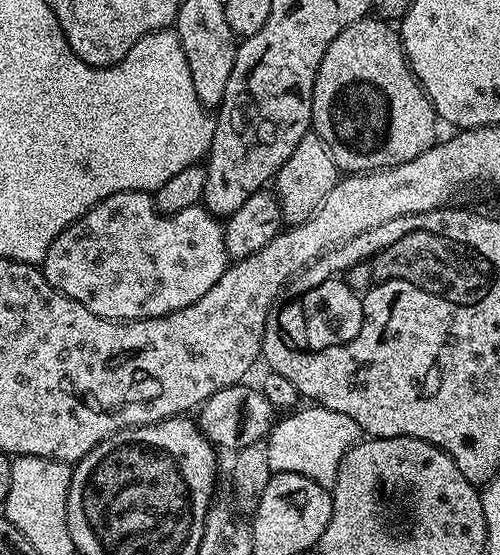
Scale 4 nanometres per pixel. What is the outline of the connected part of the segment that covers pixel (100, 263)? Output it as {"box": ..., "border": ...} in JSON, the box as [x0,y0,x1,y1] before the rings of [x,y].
{"box":[42,190,230,322],"border":[[[119,190],[117,194],[106,196],[101,202],[94,204],[94,208],[90,208],[78,221],[71,222],[60,233],[58,240],[54,240],[54,244],[50,244],[50,248],[46,252],[42,269],[46,280],[55,290],[70,296],[70,300],[78,300],[78,304],[82,304],[82,308],[90,308],[90,312],[94,312],[94,316],[137,322],[139,318],[161,318],[167,314],[173,314],[198,300],[202,300],[202,296],[206,296],[206,292],[210,292],[210,288],[214,288],[214,284],[218,284],[218,280],[224,275],[224,271],[228,269],[229,265],[230,259],[226,252],[221,219],[209,212],[203,205],[182,208],[177,214],[161,214],[156,208],[151,193],[142,190]]]}

